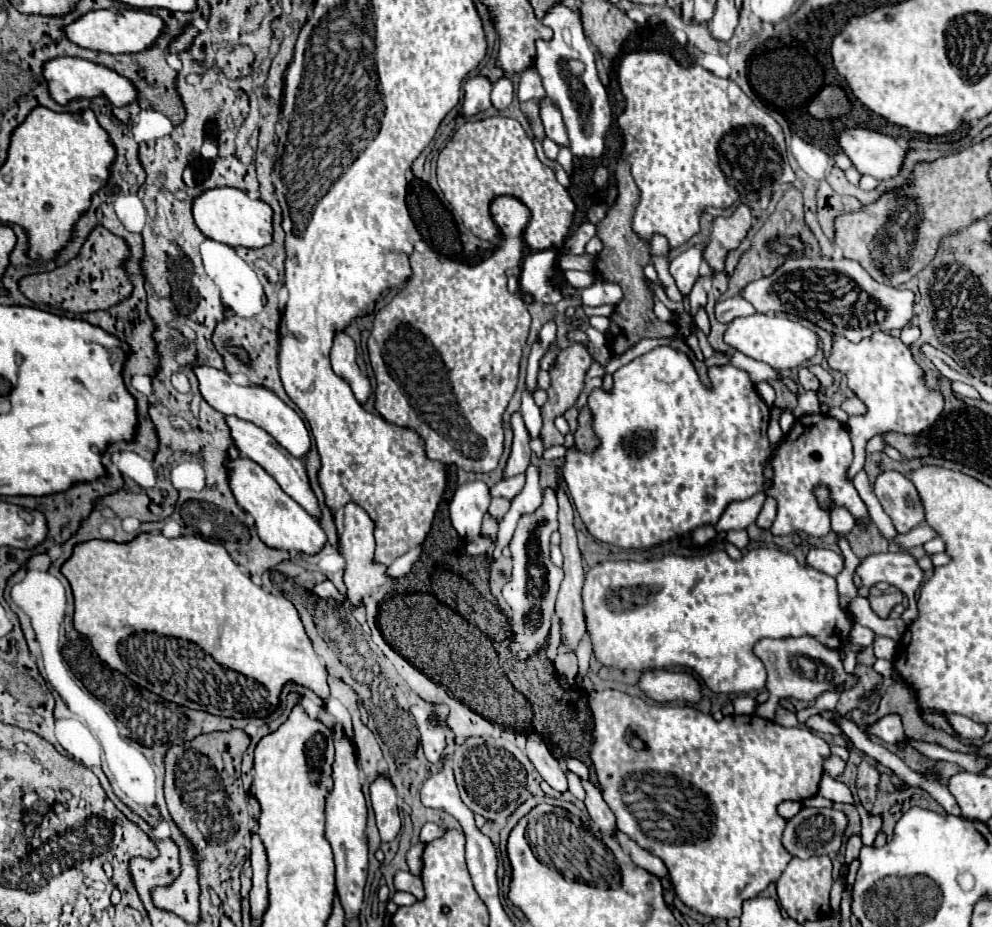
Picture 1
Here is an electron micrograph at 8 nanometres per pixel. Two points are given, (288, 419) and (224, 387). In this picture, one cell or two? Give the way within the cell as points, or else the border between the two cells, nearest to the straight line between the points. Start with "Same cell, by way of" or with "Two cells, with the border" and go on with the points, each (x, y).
Same cell, by way of (287, 417)

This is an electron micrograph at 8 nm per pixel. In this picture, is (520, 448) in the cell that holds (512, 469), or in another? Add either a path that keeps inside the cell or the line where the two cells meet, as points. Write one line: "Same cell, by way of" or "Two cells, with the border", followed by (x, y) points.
Same cell, by way of (518, 459)

